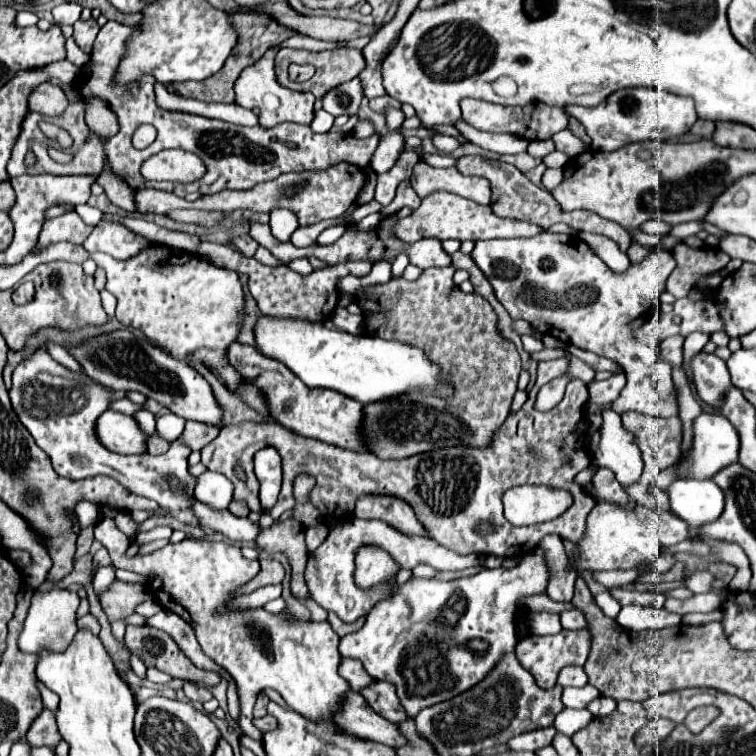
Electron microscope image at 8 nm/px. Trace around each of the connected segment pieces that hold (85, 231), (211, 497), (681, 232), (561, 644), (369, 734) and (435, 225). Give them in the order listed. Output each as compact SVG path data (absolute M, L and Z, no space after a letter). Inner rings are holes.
M55 206L53 209L49 209L49 213L47 213L47 221L43 225L43 231L39 235L37 245L47 245L47 243L53 243L53 241L83 243L91 235L91 231L93 231L93 225L83 223L81 217L75 211L66 213L64 207ZM55 215L59 215L59 217L55 217Z
M207 471L197 481L195 497L199 503L211 507L213 511L225 511L233 499L233 485L229 479L225 479L225 475Z
M703 219L701 221L687 221L687 223L681 223L681 225L675 225L671 235L679 237L679 239L685 239L685 237L691 237L691 235L697 235L701 229L703 229Z
M563 629L557 635L529 635L523 637L516 647L516 657L519 663L535 677L535 683L541 689L553 689L555 681L557 681L557 673L559 669L563 669L565 665L585 665L587 657L591 651L591 633L587 629L579 629L579 631L567 631Z
M349 691L345 709L337 717L337 721L351 733L357 733L359 737L365 737L369 741L377 741L389 747L403 747L409 743L395 723L387 721L385 717L377 717L365 697L353 691Z
M431 193L425 197L409 217L397 221L395 229L397 237L405 243L419 241L423 237L437 237L437 239L489 239L493 237L525 237L525 223L515 221L515 219L503 219L493 213L489 205L479 205L469 199L461 199L459 195L453 193Z

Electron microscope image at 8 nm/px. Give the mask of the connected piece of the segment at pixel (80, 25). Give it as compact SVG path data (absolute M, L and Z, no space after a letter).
M87 19L87 21L77 21L73 25L73 39L75 43L85 51L85 53L91 53L93 51L93 43L95 43L95 37L99 33L99 25L95 19Z

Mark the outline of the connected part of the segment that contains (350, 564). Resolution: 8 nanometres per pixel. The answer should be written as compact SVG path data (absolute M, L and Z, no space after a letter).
M349 517L349 521L341 521L339 525L335 525L329 531L327 539L323 541L323 545L319 549L309 553L307 567L305 567L305 583L309 587L309 597L317 605L321 605L325 611L337 613L337 617L341 621L357 621L361 615L367 615L371 611L371 607L375 607L379 601L389 599L393 593L393 587L387 585L387 581L381 585L373 585L369 589L361 589L359 585L355 585L355 577L353 577L355 553L357 553L357 549L361 549L365 545L377 545L377 547L385 549L401 569L413 569L421 563L431 565L435 569L445 569L445 571L461 571L465 567L483 565L483 557L479 557L479 555L461 557L461 555L437 545L431 539L405 537L403 533L397 533L393 527L385 525L383 521L361 521L361 519Z

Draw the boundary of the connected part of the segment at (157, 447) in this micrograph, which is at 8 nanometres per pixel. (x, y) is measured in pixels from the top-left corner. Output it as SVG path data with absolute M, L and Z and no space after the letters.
M155 431L153 435L151 436L151 439L149 439L147 443L148 453L151 453L151 455L160 455L160 453L164 453L169 449L169 441L165 441L165 439L161 439L159 435L157 435L157 432Z

